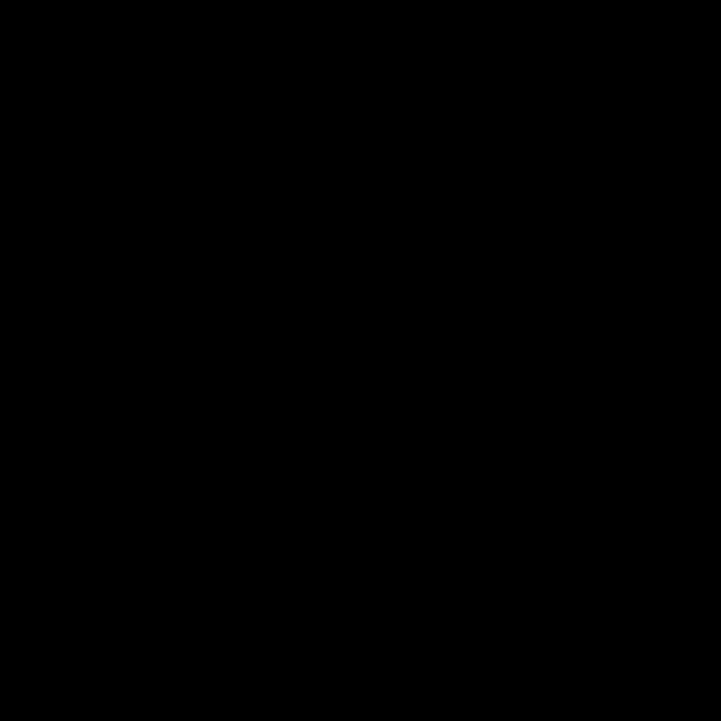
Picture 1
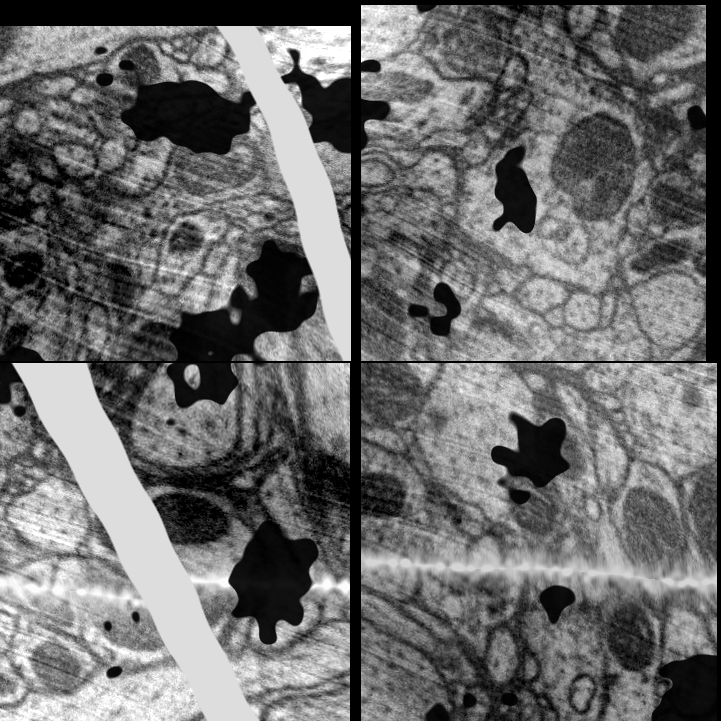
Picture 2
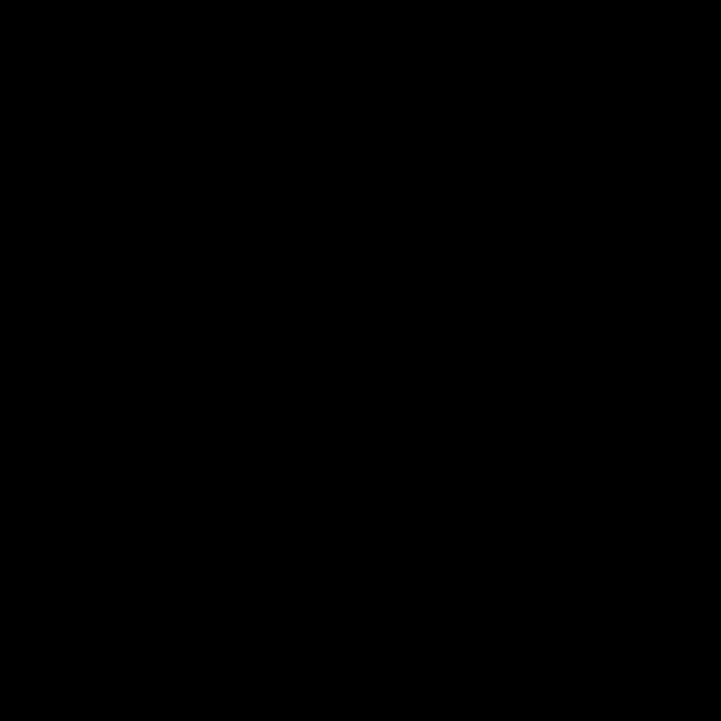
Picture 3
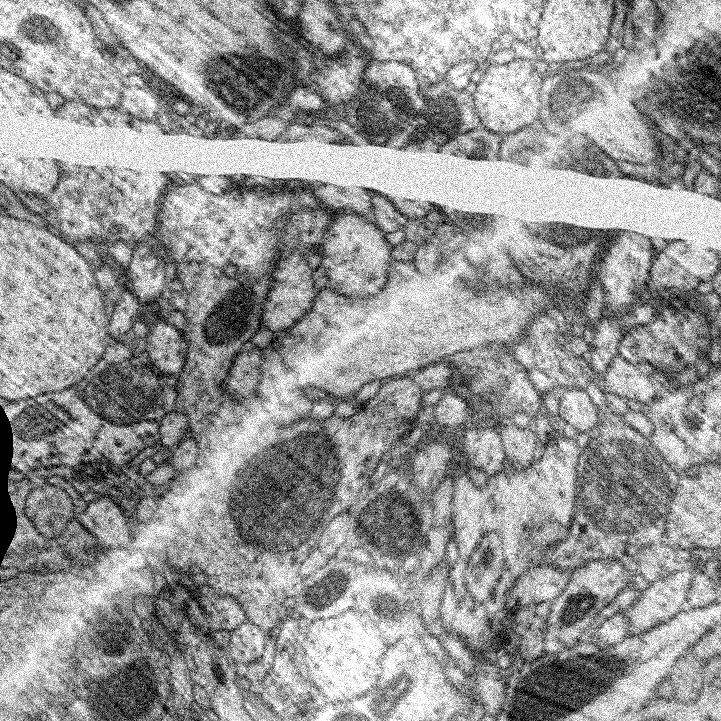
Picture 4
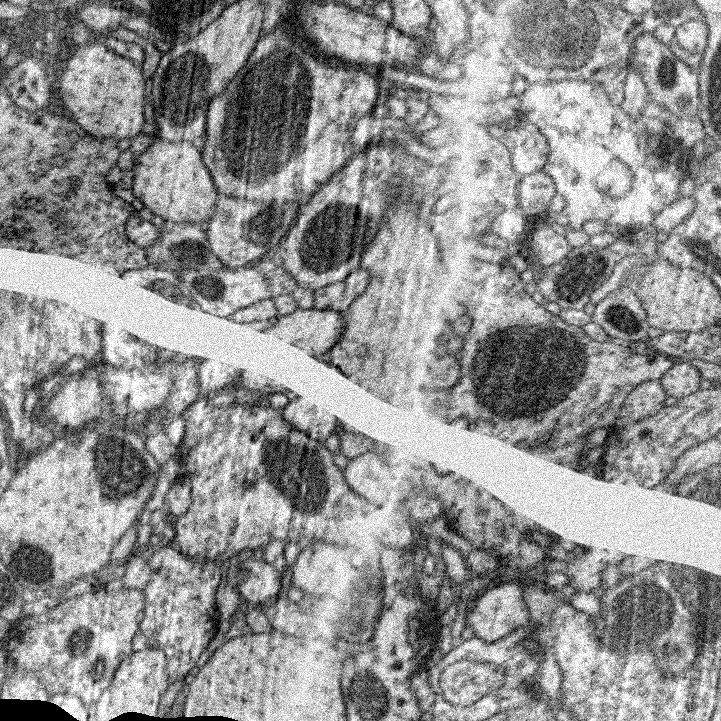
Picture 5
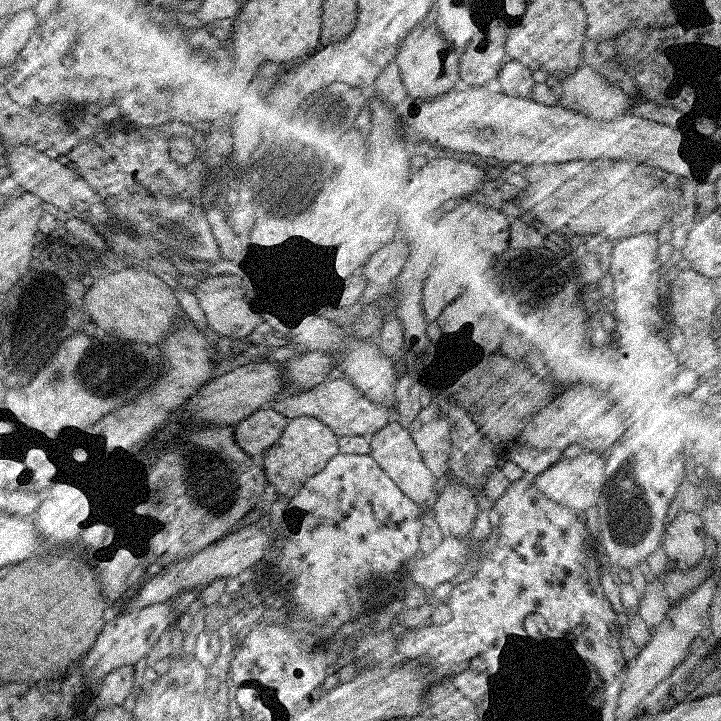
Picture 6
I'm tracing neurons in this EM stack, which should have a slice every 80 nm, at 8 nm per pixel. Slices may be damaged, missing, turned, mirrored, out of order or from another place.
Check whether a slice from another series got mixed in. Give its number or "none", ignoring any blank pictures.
6

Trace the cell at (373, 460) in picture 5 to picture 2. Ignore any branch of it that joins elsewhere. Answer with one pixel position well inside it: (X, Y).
(586, 12)

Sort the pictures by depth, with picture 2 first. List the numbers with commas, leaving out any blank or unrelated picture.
2, 4, 5

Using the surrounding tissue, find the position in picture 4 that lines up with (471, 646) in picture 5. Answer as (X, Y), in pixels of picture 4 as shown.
(77, 503)

